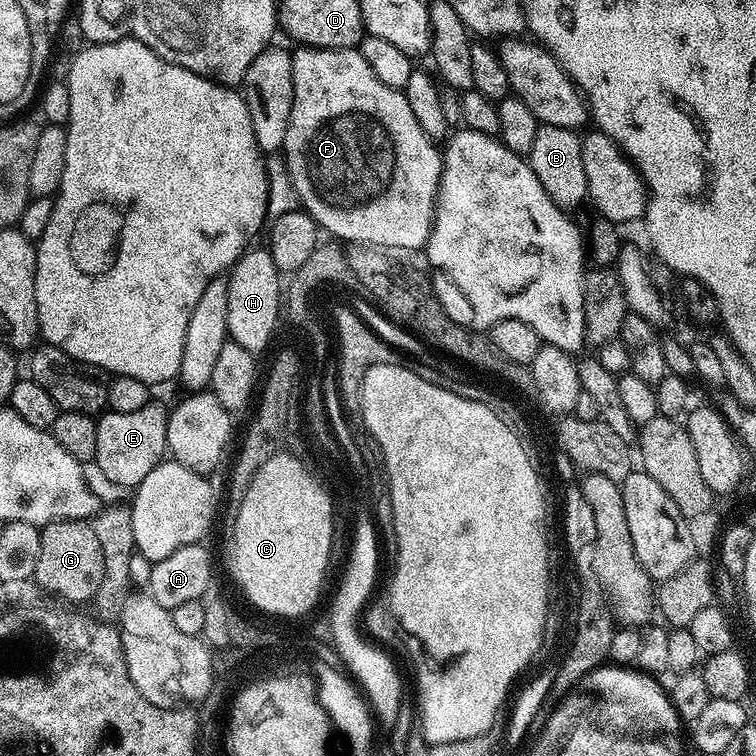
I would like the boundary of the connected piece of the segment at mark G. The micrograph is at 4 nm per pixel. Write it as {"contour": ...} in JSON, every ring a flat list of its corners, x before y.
{"contour":[[55,520,40,528,42,554,38,554,38,566,34,577,44,592,69,600,69,605,86,605,93,599,102,583,103,554,101,543,88,520]]}

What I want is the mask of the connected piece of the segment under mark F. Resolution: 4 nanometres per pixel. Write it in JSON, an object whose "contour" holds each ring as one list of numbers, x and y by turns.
{"contour":[[297,47,292,52,292,73,294,106,290,110,290,126,286,126,286,142,282,155,296,191,296,199,302,205,303,211,309,212,329,237,340,242,381,244,405,250,423,249,428,243,428,235,432,233,432,217,436,215,436,193,440,191,440,175,444,169,444,161,437,141,431,140,426,130,418,126,418,118,414,118,414,113,410,111,410,102,406,102,403,91,386,86,386,82,378,82,374,70,370,70,366,58,362,58,362,54,356,48]]}

